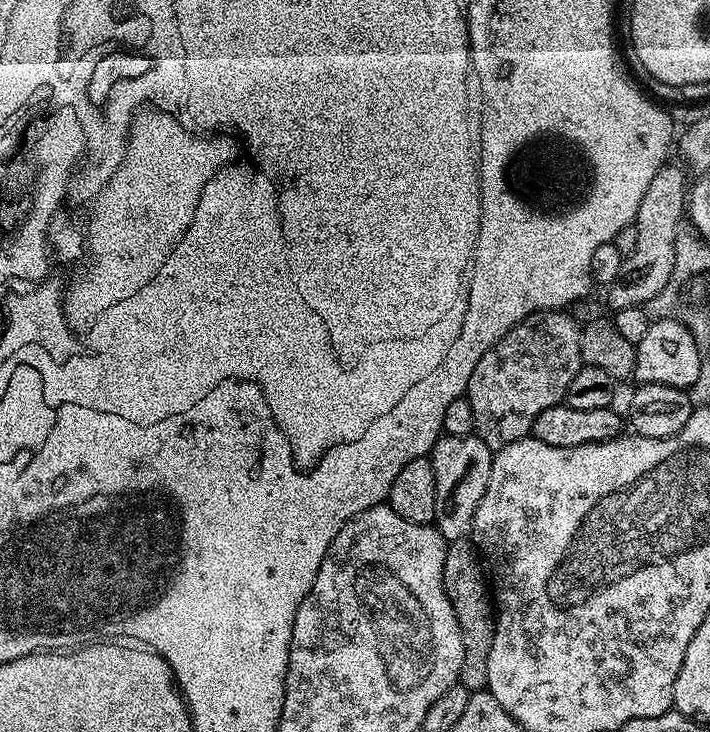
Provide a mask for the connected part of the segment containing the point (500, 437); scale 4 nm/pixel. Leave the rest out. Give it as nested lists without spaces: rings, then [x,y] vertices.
[[[564,310],[554,312],[536,312],[527,316],[506,338],[502,338],[494,347],[487,350],[474,366],[474,374],[470,374],[470,382],[466,399],[474,410],[475,435],[479,436],[486,446],[499,450],[510,442],[525,439],[531,433],[534,422],[544,410],[561,403],[567,397],[570,382],[580,373],[582,367],[582,346],[580,345],[579,323],[568,317]]]

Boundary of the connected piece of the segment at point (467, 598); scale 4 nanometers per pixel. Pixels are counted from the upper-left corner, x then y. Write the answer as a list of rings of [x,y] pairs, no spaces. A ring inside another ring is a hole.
[[[471,539],[454,540],[448,544],[442,566],[442,578],[444,592],[448,595],[448,601],[454,610],[454,618],[458,618],[458,626],[462,634],[464,657],[459,683],[469,690],[487,689],[490,646],[494,642],[496,633],[494,596],[486,579],[486,568],[482,563],[482,557]]]

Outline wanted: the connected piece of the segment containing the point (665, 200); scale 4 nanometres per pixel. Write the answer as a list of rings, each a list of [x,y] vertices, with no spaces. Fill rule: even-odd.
[[[666,162],[656,169],[646,194],[642,196],[642,206],[638,208],[634,221],[638,230],[638,246],[634,246],[634,254],[624,257],[620,279],[607,289],[608,304],[612,310],[641,306],[657,296],[671,281],[674,271],[674,237],[678,222],[682,222],[686,216],[686,201],[690,196],[689,173],[679,163],[672,163]]]

